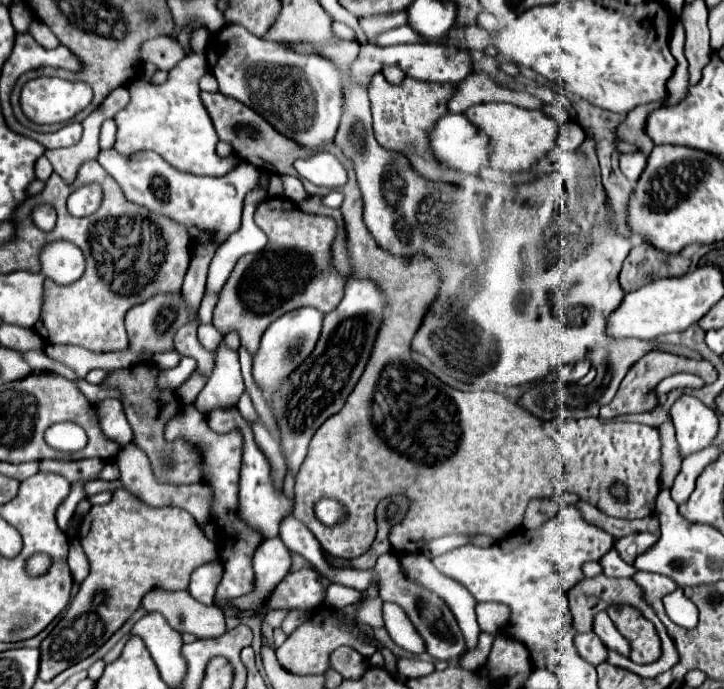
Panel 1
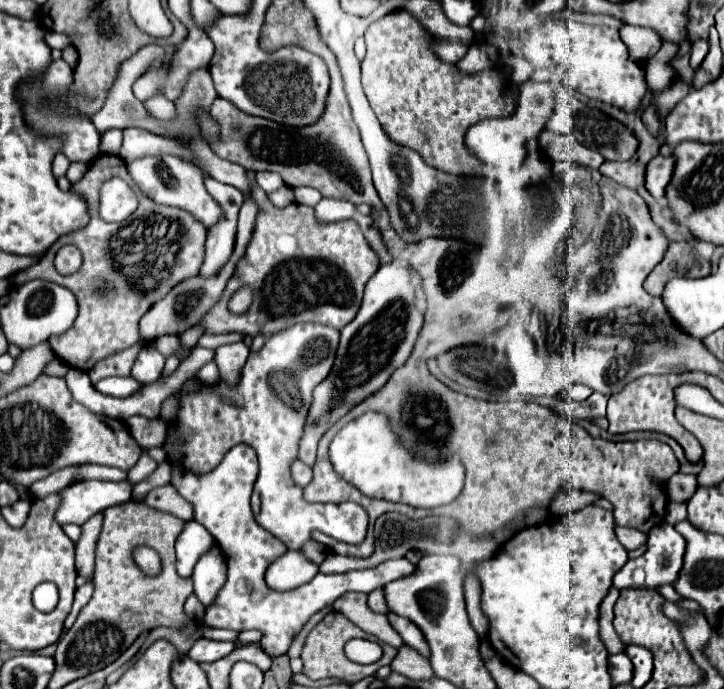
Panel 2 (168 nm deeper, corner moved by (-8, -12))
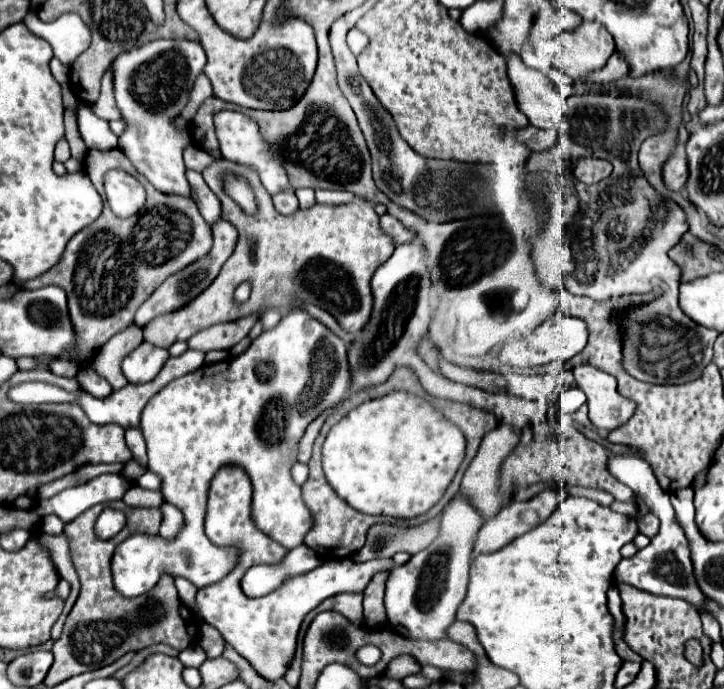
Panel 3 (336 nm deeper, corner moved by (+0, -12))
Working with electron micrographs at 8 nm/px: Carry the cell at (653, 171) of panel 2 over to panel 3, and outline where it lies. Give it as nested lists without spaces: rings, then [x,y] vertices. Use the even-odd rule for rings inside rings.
[[[679,152],[665,162],[663,176],[665,176],[665,184],[669,190],[681,192],[685,188],[685,184],[687,184],[687,156],[685,156],[685,152]]]

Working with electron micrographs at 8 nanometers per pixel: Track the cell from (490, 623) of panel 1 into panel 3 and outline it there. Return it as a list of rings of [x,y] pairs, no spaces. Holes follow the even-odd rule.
[[[547,488],[533,496],[531,500],[525,500],[525,502],[519,502],[519,500],[513,500],[509,502],[497,516],[493,516],[479,532],[477,536],[477,542],[475,542],[475,554],[483,554],[483,552],[495,552],[499,548],[503,548],[503,544],[509,544],[511,540],[515,540],[517,536],[525,534],[527,530],[535,528],[537,524],[541,524],[543,520],[547,520],[547,516],[551,516],[551,512],[557,508],[557,504],[567,498],[568,492],[561,489],[551,489]]]

